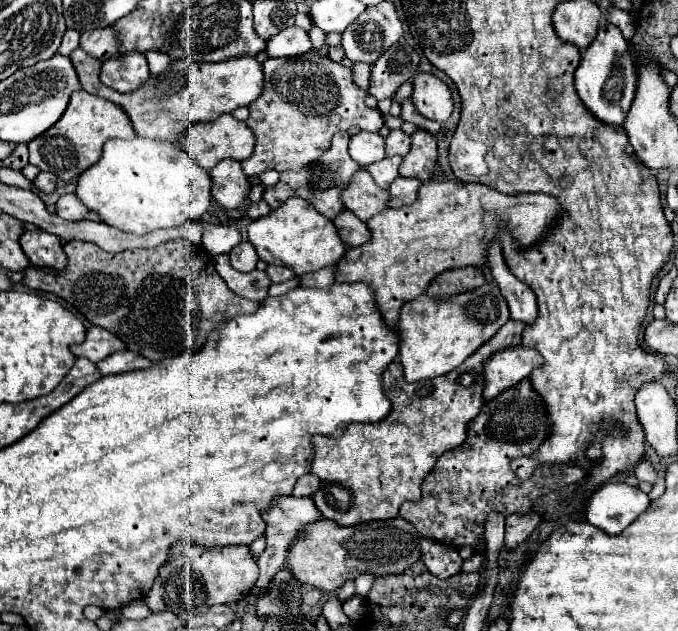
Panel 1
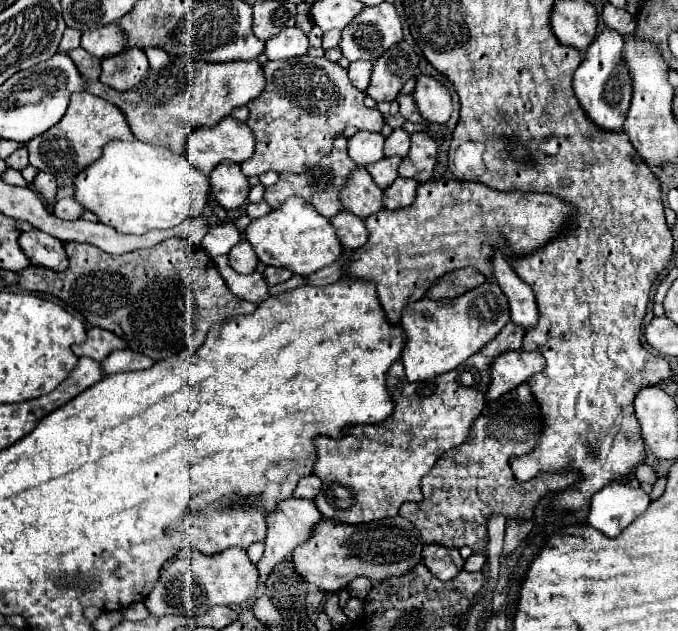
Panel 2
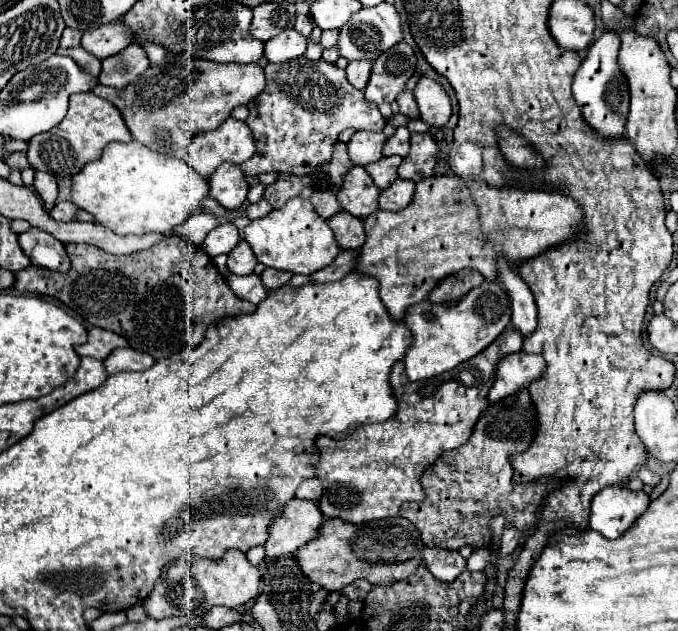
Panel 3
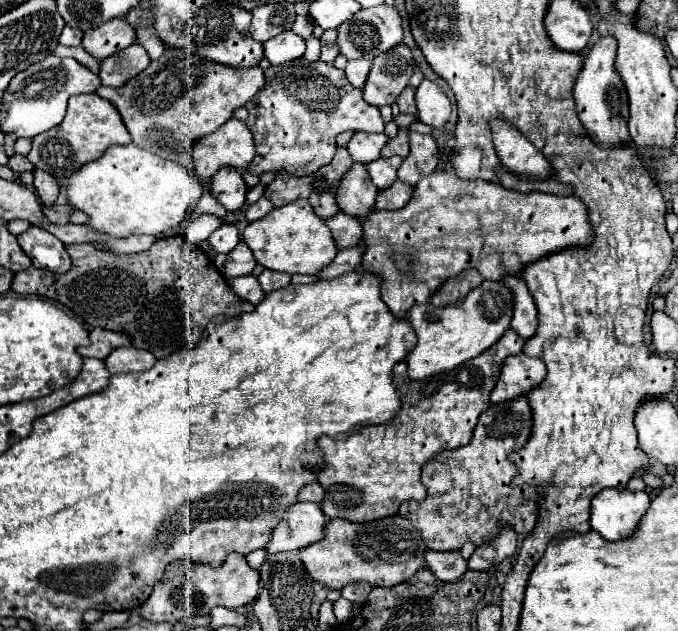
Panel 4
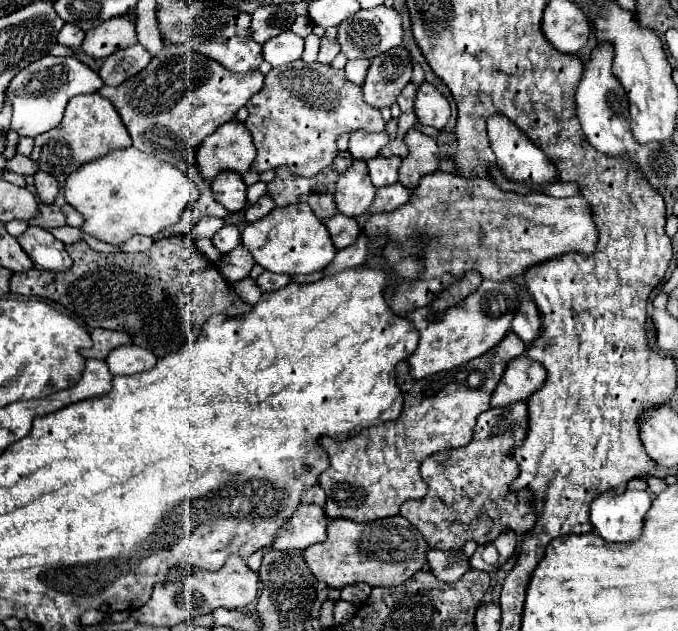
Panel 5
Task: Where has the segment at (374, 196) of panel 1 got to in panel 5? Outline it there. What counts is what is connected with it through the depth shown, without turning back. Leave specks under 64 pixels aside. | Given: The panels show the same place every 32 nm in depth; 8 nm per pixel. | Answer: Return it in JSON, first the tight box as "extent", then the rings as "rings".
{"extent":[334,160,376,216],"rings":[[[354,160],[354,164],[338,178],[334,192],[338,212],[346,216],[360,216],[368,210],[374,200],[376,188],[370,180],[364,180],[366,176],[366,164],[362,160]]]}

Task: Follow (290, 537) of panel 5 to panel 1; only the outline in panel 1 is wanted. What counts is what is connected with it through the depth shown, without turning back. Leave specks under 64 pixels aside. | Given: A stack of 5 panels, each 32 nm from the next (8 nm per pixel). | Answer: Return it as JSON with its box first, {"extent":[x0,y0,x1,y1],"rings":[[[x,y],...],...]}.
{"extent":[252,496,322,594],"rings":[[[280,496],[278,500],[274,500],[270,510],[266,510],[262,516],[266,520],[266,550],[258,558],[260,576],[258,576],[258,584],[252,594],[258,594],[262,588],[266,588],[270,576],[274,576],[274,572],[286,562],[288,550],[294,546],[294,542],[300,540],[304,528],[322,518],[322,514],[316,510],[312,498],[296,498],[296,496],[284,496],[284,498]]]}

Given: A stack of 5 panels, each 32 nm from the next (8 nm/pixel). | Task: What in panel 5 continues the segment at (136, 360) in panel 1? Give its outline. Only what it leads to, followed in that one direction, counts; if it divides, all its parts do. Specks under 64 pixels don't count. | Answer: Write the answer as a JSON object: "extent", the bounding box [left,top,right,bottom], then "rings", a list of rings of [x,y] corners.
{"extent":[106,344,156,376],"rings":[[[130,344],[114,348],[114,352],[110,352],[106,362],[114,376],[130,376],[144,370],[152,370],[156,364],[156,356],[148,348]]]}

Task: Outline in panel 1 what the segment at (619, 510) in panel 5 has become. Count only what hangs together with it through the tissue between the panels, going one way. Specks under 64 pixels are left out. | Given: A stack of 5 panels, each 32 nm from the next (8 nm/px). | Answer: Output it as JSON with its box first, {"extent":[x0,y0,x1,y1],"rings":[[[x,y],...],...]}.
{"extent":[586,482,650,536],"rings":[[[610,482],[588,498],[586,520],[606,534],[618,536],[648,508],[648,504],[650,498],[640,488],[624,482]]]}

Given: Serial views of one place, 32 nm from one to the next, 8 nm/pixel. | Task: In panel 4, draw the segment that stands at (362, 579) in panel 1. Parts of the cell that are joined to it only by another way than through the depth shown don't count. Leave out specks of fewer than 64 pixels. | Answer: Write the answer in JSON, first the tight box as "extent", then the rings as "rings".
{"extent":[342,582,370,604],"rings":[[[354,582],[354,584],[348,584],[342,588],[342,596],[350,602],[358,602],[362,604],[370,594],[370,584],[366,582]]]}

